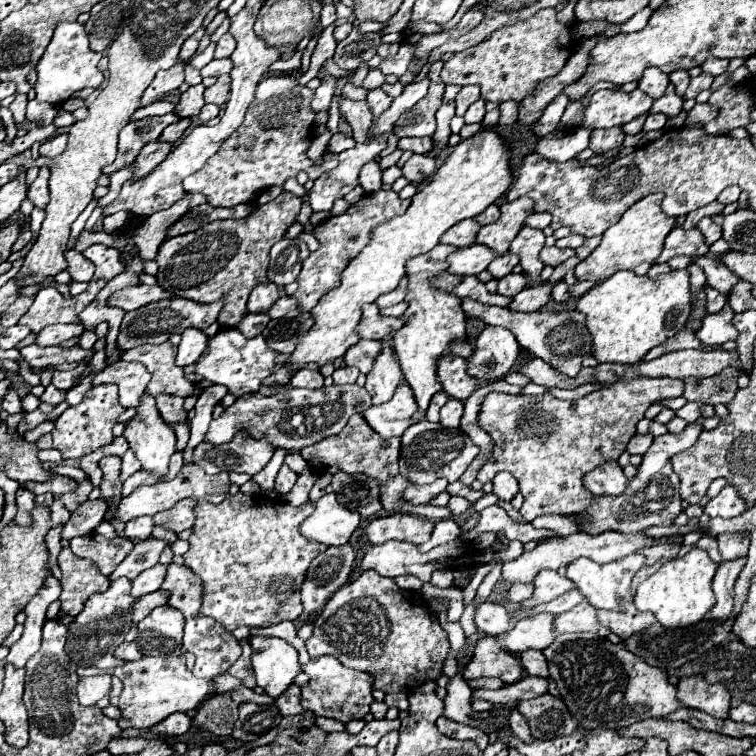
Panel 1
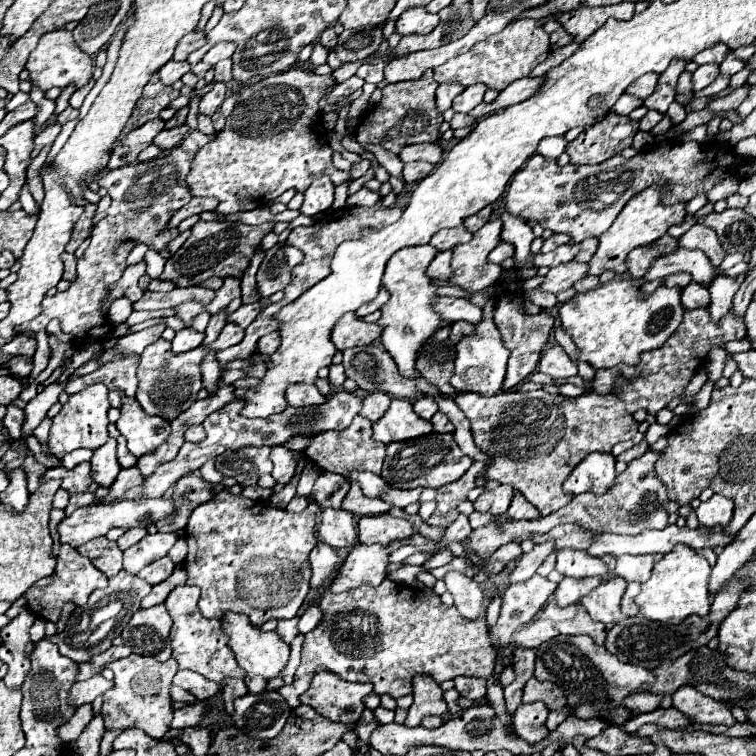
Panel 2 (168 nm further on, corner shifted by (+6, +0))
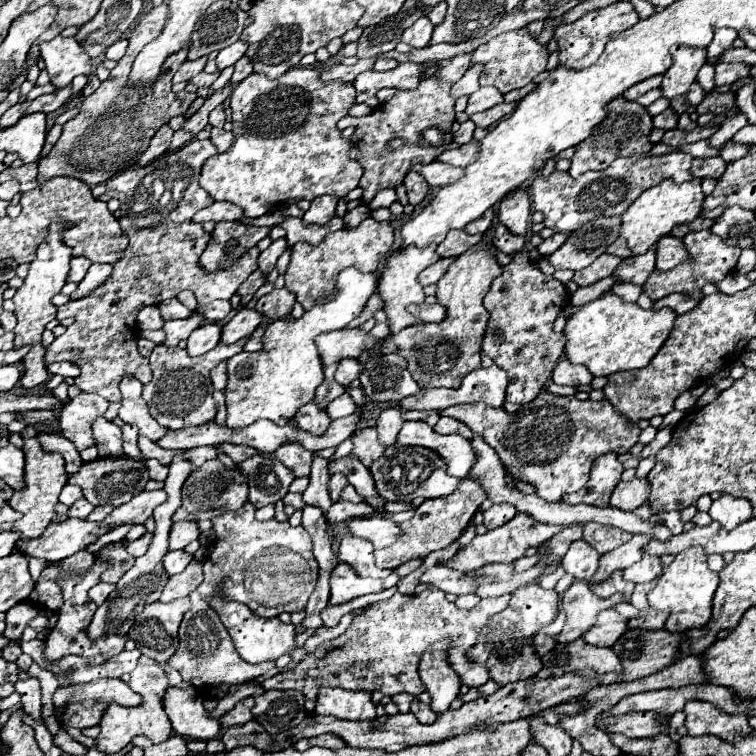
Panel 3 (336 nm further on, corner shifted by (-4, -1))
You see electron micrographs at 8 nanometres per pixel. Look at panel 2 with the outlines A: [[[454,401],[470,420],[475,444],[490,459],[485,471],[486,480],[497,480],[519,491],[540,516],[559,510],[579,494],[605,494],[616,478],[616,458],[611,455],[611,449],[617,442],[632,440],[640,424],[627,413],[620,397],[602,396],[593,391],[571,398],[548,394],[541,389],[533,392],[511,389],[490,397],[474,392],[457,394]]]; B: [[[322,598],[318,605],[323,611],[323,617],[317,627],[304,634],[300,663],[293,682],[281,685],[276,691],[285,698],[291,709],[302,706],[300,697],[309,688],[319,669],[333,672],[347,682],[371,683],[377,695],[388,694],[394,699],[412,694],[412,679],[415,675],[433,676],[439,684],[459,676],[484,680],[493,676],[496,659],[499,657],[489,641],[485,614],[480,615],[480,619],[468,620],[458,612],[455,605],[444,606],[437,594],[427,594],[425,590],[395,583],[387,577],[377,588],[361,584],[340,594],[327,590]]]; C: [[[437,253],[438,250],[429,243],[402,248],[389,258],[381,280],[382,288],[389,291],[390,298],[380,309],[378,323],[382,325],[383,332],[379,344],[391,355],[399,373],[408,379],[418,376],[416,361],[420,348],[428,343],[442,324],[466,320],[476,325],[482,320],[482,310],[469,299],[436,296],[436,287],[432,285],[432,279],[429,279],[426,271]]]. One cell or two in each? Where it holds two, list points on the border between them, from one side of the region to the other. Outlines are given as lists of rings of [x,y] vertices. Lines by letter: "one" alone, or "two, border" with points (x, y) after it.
A: two, border (609, 453), (593, 451), (570, 472), (564, 480), (563, 489), (572, 496)
B: one
C: two, border (436, 296), (431, 304), (431, 308), (443, 323)

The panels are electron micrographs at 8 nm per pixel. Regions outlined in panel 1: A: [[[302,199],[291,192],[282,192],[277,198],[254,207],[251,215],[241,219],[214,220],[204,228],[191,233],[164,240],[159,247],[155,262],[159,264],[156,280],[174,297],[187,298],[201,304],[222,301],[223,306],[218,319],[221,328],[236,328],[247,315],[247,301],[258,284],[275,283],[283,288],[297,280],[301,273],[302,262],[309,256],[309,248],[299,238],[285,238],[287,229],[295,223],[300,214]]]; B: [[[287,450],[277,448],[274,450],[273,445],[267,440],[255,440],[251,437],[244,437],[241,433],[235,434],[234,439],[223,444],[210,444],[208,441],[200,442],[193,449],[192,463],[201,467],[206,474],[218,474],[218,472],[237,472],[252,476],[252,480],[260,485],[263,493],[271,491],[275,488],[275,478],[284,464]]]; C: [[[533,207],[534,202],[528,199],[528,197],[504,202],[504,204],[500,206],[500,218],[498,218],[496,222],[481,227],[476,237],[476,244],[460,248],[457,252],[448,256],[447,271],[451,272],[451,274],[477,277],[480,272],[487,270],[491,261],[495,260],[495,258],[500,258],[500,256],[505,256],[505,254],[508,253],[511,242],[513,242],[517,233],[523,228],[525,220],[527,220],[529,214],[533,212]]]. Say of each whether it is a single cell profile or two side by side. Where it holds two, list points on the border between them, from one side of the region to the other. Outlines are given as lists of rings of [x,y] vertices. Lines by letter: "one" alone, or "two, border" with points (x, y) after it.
A: two, border (284, 237), (279, 239), (269, 251), (266, 275), (270, 282)
B: two, border (274, 450), (268, 461), (252, 476)
C: two, border (476, 243), (483, 243), (498, 252), (507, 252)

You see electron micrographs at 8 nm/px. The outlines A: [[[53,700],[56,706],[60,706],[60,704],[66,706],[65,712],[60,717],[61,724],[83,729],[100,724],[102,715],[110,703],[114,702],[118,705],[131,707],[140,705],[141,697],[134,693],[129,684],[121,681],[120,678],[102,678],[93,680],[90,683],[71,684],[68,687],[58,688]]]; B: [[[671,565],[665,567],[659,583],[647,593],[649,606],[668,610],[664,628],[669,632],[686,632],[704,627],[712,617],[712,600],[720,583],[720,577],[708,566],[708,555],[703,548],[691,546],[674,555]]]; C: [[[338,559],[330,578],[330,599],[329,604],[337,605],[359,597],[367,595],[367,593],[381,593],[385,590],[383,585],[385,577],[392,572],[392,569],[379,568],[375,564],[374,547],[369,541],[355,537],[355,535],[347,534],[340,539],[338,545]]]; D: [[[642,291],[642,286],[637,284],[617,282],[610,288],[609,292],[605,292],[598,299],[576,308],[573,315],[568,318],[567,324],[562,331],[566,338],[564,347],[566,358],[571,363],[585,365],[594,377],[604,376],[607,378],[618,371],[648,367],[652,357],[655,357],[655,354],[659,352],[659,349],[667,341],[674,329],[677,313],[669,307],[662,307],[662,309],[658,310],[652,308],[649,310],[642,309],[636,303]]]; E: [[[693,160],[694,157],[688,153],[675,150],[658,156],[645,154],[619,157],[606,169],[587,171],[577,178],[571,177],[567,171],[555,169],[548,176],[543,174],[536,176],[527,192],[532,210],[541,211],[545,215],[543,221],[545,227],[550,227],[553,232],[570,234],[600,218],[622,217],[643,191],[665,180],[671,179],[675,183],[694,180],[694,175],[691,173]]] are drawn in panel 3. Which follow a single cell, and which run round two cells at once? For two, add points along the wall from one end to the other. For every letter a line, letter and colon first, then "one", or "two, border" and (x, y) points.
A: one
B: one
C: two, border (340, 562), (344, 561), (351, 564), (363, 576), (382, 579)
D: two, border (609, 291), (618, 294), (625, 300), (635, 302)
E: one

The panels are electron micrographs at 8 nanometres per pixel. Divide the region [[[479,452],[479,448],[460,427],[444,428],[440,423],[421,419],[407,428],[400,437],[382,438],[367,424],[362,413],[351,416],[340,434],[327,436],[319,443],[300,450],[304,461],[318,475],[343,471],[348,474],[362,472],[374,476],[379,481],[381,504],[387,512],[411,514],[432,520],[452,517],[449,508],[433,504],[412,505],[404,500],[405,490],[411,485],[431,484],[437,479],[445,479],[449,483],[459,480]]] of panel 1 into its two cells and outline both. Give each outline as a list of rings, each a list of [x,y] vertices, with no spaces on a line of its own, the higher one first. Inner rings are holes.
[[[362,413],[354,414],[348,421],[347,426],[343,428],[340,434],[327,436],[319,443],[307,446],[300,450],[301,456],[309,466],[315,469],[318,475],[329,472],[348,472],[354,474],[362,472],[368,476],[374,476],[379,481],[381,489],[381,504],[383,508],[390,513],[411,514],[422,516],[432,520],[452,517],[447,506],[433,506],[433,504],[412,505],[404,500],[403,494],[412,483],[406,476],[402,476],[399,466],[399,457],[401,450],[401,438],[393,436],[392,438],[382,438],[363,418]]]
[[[427,419],[416,421],[400,438],[400,471],[412,485],[424,486],[437,479],[445,479],[449,483],[455,482],[467,471],[468,466],[480,452],[460,427],[444,428],[442,424],[429,422]]]

